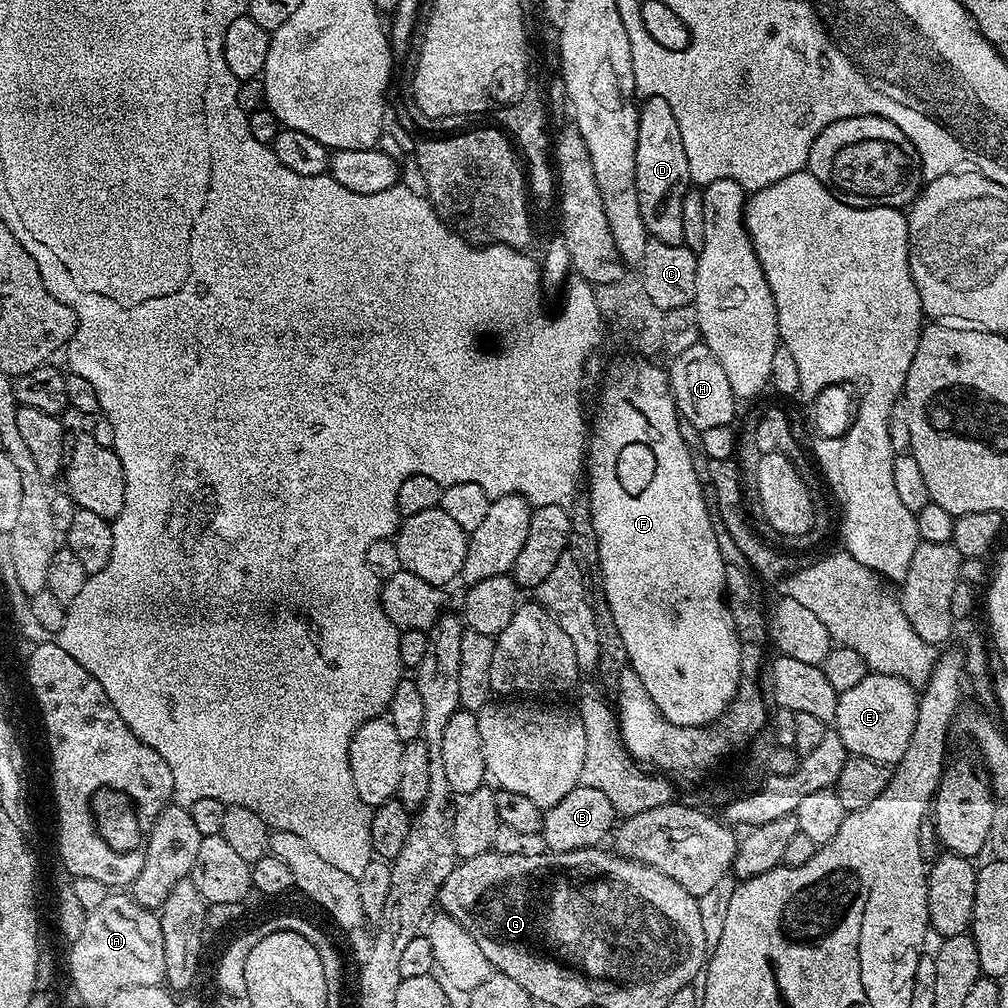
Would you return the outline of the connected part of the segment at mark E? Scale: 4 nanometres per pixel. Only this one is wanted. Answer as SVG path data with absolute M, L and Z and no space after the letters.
M869 671L858 686L840 693L834 730L838 738L842 738L842 746L846 746L853 757L894 766L902 754L906 754L906 746L910 746L910 734L914 734L919 705L917 689L909 680Z

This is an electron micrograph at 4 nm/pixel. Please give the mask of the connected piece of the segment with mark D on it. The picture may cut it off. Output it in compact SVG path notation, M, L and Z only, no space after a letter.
M648 96L645 101L638 108L640 117L634 154L638 210L642 210L642 222L651 239L682 244L682 206L686 202L686 194L693 187L686 150L682 147L682 134L666 98Z

